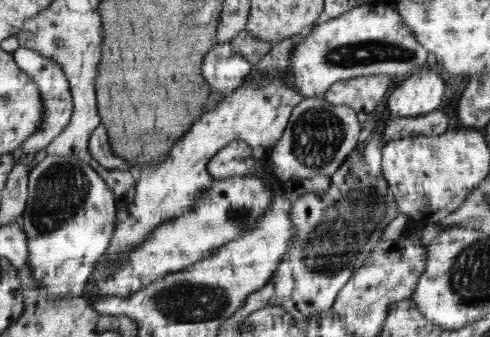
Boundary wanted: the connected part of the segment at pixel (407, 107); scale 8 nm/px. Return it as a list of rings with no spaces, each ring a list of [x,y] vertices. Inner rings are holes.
[[[425,67],[412,73],[388,96],[392,117],[422,116],[436,110],[444,98],[445,82]]]

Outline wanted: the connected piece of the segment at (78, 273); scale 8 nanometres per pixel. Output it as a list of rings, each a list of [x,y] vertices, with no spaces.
[[[46,155],[29,172],[27,186],[28,197],[19,223],[27,236],[31,274],[55,298],[83,298],[97,260],[113,240],[116,196],[92,166],[73,156]]]

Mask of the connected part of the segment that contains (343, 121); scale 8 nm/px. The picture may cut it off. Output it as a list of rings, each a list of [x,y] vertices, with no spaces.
[[[323,97],[305,98],[294,108],[284,134],[273,148],[272,162],[278,182],[328,175],[340,169],[358,144],[361,124],[357,111],[348,105],[333,105]]]

